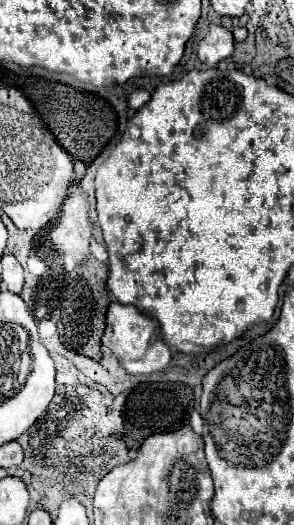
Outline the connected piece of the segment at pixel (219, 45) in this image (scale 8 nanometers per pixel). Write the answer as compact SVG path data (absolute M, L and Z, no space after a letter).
M208 26L208 34L198 42L198 58L206 66L216 66L234 52L232 32L224 26Z

